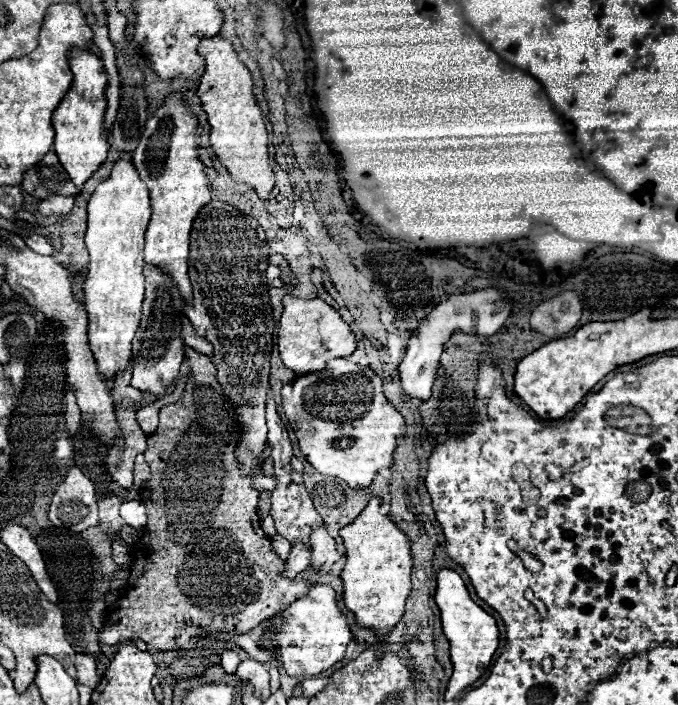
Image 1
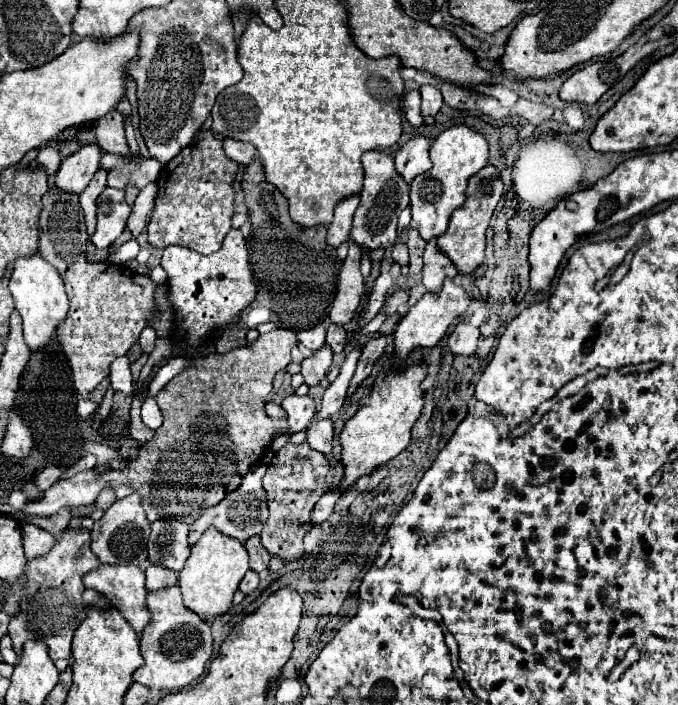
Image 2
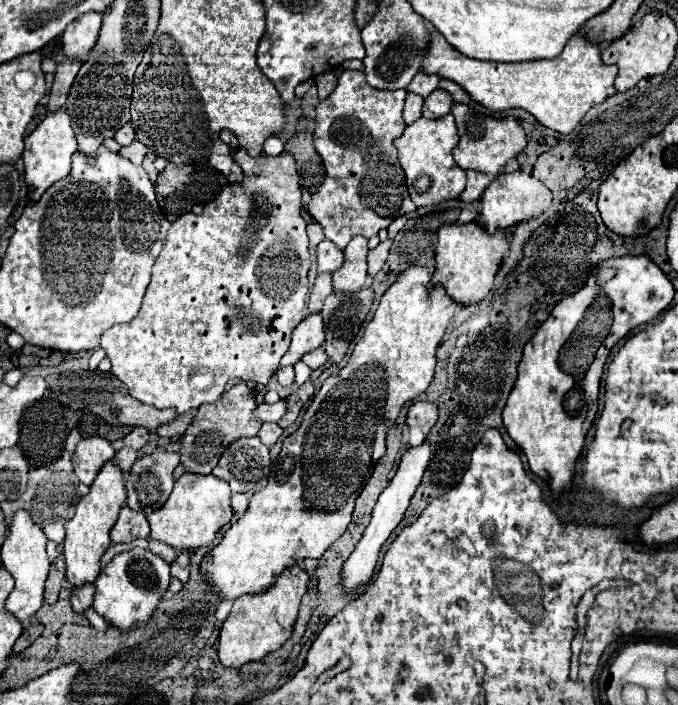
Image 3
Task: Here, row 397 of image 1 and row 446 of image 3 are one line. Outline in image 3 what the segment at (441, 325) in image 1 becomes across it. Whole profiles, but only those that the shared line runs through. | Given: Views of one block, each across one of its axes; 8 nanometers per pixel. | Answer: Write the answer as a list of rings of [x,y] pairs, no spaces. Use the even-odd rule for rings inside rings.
[[[422,442],[418,446],[410,446],[404,454],[402,454],[402,460],[400,460],[400,466],[398,466],[398,472],[396,476],[390,480],[390,486],[380,494],[376,506],[374,506],[374,512],[372,512],[372,520],[360,540],[360,544],[356,544],[356,550],[352,552],[352,556],[344,562],[344,568],[342,568],[342,594],[356,594],[360,588],[364,588],[370,578],[372,578],[372,572],[376,568],[376,562],[378,562],[378,554],[382,550],[382,544],[388,540],[388,536],[394,532],[394,528],[400,524],[400,520],[404,518],[404,512],[410,504],[410,498],[412,494],[416,492],[420,480],[422,480],[422,474],[428,466],[428,460],[430,460],[430,444],[428,442]]]

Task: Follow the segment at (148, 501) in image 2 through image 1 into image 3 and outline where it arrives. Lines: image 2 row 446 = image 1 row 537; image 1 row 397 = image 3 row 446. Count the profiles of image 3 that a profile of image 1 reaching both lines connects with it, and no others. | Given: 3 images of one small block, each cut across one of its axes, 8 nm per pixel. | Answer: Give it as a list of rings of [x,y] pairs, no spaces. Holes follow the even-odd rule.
[[[236,384],[234,388],[226,390],[216,402],[212,404],[202,404],[198,408],[196,418],[188,426],[184,438],[182,438],[182,448],[180,448],[180,464],[176,468],[176,476],[186,474],[186,472],[196,472],[196,474],[210,474],[212,468],[218,464],[224,448],[242,438],[242,436],[256,436],[262,422],[258,422],[252,416],[252,410],[256,408],[254,402],[254,392],[244,384]]]

